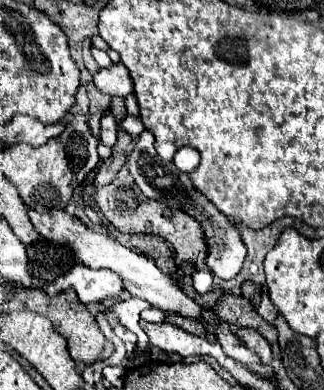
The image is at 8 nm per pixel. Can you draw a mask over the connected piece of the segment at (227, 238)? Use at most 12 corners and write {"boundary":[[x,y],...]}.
{"boundary":[[140,133],[128,171],[146,197],[196,217],[206,265],[220,279],[240,271],[246,247],[188,173],[156,155]]}

